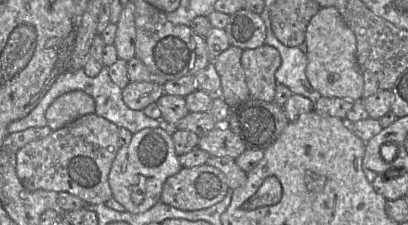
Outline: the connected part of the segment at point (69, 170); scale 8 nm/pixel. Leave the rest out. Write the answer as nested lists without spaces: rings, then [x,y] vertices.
[[[93,113],[52,131],[42,139],[28,143],[16,154],[16,173],[19,181],[29,191],[67,192],[83,200],[86,205],[105,204],[112,197],[109,172],[120,148],[119,129],[114,123]]]

